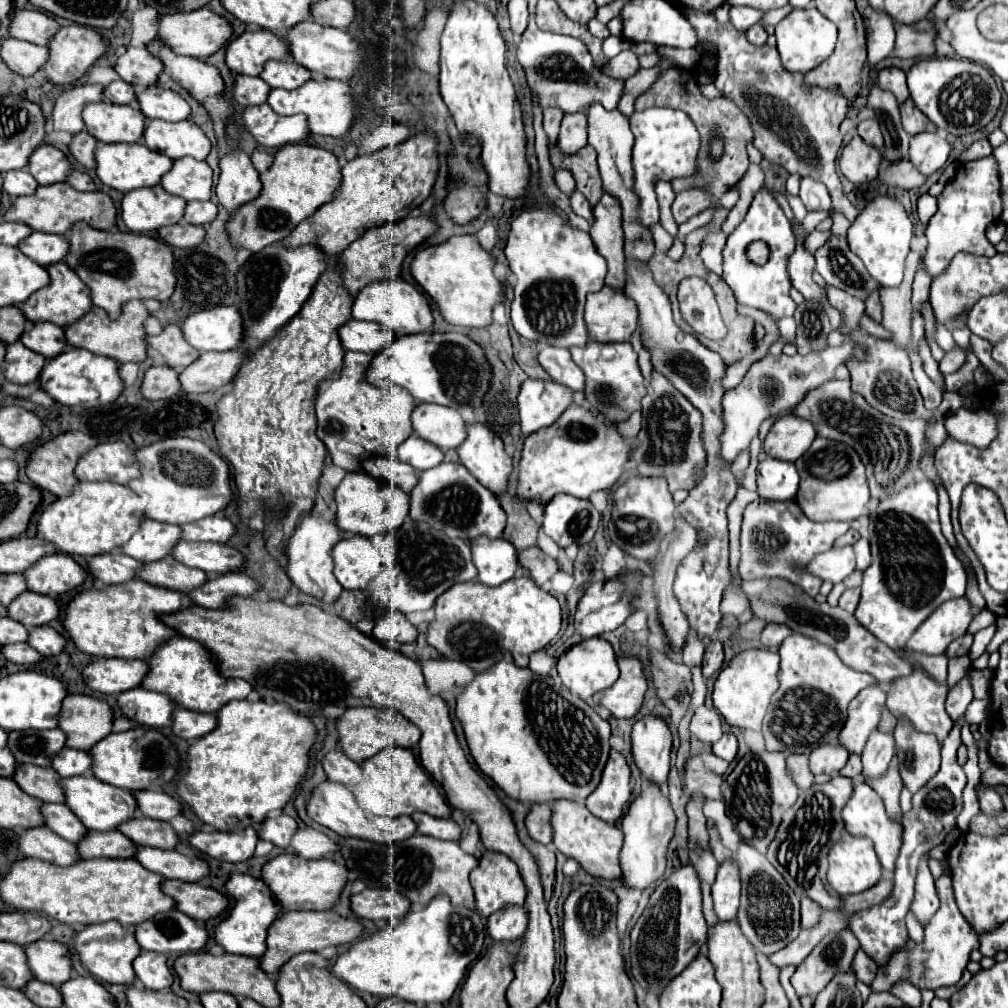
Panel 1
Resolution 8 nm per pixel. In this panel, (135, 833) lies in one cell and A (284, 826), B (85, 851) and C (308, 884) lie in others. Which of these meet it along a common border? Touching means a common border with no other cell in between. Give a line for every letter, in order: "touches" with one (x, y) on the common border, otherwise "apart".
A: apart
B: touches (126, 837)
C: apart

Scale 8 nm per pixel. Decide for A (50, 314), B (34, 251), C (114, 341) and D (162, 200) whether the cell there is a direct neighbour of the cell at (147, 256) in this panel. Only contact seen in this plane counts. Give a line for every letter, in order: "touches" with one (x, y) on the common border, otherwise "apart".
A: touches (80, 279)
B: touches (67, 247)
C: touches (120, 310)
D: touches (140, 232)

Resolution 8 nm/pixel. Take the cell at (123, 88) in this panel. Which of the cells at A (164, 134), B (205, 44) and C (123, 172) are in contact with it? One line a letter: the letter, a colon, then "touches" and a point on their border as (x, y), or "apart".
A: apart
B: apart
C: apart

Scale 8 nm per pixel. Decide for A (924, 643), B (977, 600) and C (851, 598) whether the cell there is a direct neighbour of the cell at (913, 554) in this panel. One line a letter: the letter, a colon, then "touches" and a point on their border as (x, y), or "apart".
A: touches (928, 616)
B: touches (966, 587)
C: touches (859, 599)

